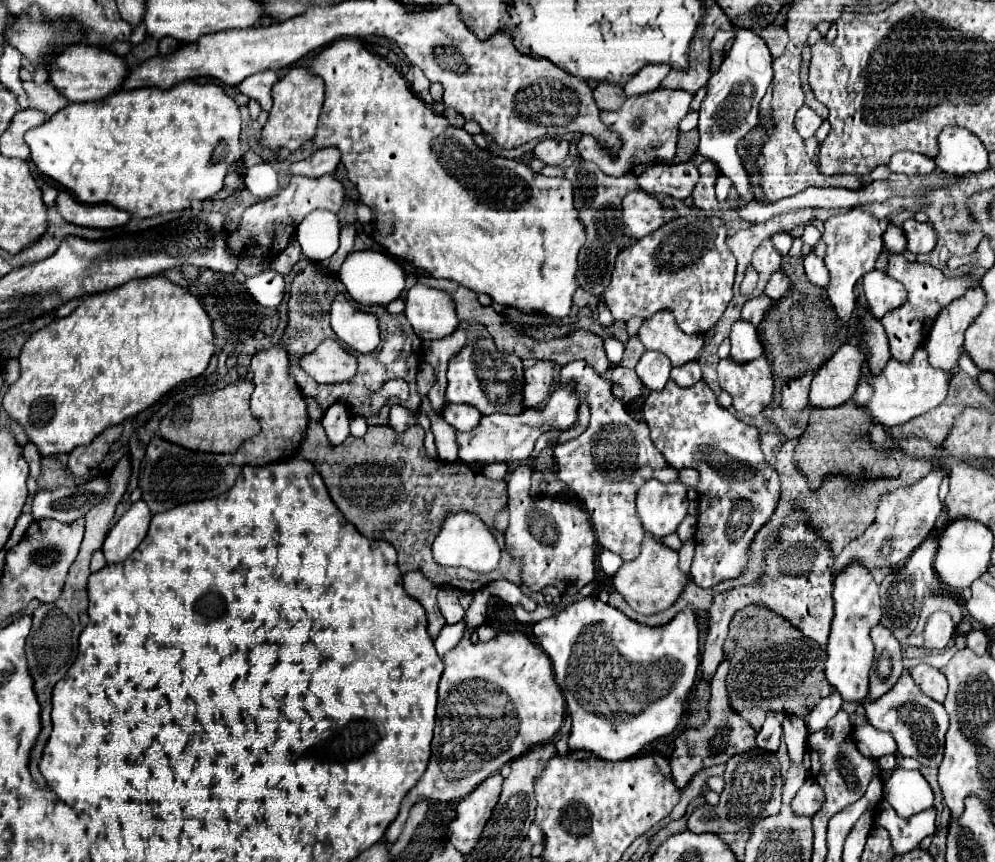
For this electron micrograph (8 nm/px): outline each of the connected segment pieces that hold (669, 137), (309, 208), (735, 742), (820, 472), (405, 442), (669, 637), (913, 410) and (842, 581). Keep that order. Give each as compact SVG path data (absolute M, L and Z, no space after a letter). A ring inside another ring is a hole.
M657 88L647 94L631 96L625 100L619 112L601 112L601 122L617 132L623 140L623 148L619 156L613 160L605 148L597 144L597 140L589 134L583 134L577 148L583 160L595 162L607 176L623 176L627 174L633 166L651 162L651 160L665 160L669 162L675 156L675 146L677 146L677 134L679 134L679 122L685 118L689 112L689 104L693 100L691 92L685 90L669 90L669 88Z
M331 174L321 178L293 176L289 186L283 188L277 196L261 200L243 212L237 230L231 232L229 236L229 246L239 254L257 254L257 256L271 258L289 244L291 236L295 234L295 228L307 214L311 214L313 210L329 210L337 214L343 202L345 202L345 188Z
M725 658L719 668L715 678L711 680L711 698L709 698L709 718L701 728L685 728L677 738L675 738L675 750L671 754L671 774L677 784L677 788L685 788L689 778L697 774L703 768L715 766L715 764L725 764L729 756L737 752L747 752L755 748L755 736L757 730L741 718L737 710L731 708L729 696L727 696L727 686L725 678L729 672L729 658Z
M853 400L835 406L835 408L811 408L809 426L801 436L799 446L795 448L795 464L807 474L811 482L811 490L821 486L821 480L827 474L843 472L853 478L879 478L879 476L897 476L899 466L891 454L877 450L867 432L873 420L869 420L869 412L863 406L857 406Z
M309 422L309 426L307 426L307 434L305 434L305 438L301 440L301 444L299 444L299 448L297 448L297 454L295 456L299 456L299 458L307 458L307 460L311 460L313 462L313 466L315 466L315 470L321 474L321 478L323 478L323 482L327 484L327 490L329 490L329 496L331 496L331 500L337 504L337 508L345 514L345 518L363 534L363 536L367 536L367 538L371 538L371 540L387 540L389 544L393 544L395 546L395 550L397 550L397 556L399 556L399 570L405 574L405 572L413 572L413 570L417 570L417 572L423 572L433 584L443 584L443 582L449 582L449 584L453 584L455 588L459 588L459 590L463 590L463 592L475 592L475 590L479 590L481 586L483 586L483 582L481 582L481 574L477 574L477 572L469 572L469 570L465 570L465 568L447 568L447 566L439 566L435 560L433 560L433 556L431 556L431 544L433 544L433 538L437 536L437 532L441 530L441 524L445 522L445 518L449 516L449 514L457 514L457 512L471 512L471 514L477 514L487 526L489 526L489 530L495 534L497 530L493 530L493 520L495 520L495 516L499 514L499 506L507 506L507 490L505 490L505 480L489 480L489 478L485 478L485 476L481 476L479 472L473 472L467 464L463 464L463 462L441 462L441 460L433 460L433 458L429 458L427 456L427 452L425 452L425 448L423 448L423 428L421 426L413 426L413 428L409 428L405 434L395 434L389 426L369 426L367 428L367 434L363 436L363 438L353 438L353 436L349 436L343 444L339 444L339 446L333 446L333 444L329 444L329 440L327 440L327 436L325 436L325 432L323 432L323 426L319 424L319 422Z
M585 596L579 602L567 604L555 616L537 622L533 634L539 646L547 652L555 680L567 700L567 710L573 714L569 750L589 750L603 760L617 762L635 756L643 746L671 734L681 724L685 716L685 700L693 690L701 660L697 616L691 608L685 608L663 626L645 626L601 602L597 596ZM653 668L667 674L653 674Z
M917 348L917 354L913 354L913 358L909 362L889 360L881 376L867 376L867 382L873 386L875 394L867 402L865 408L869 408L869 412L877 424L891 428L891 426L909 422L911 418L917 418L929 410L935 410L937 406L941 406L949 392L949 380L951 380L951 374L927 364L925 348Z
M851 562L835 576L833 586L833 602L835 616L831 622L829 634L829 650L825 676L829 684L843 696L847 702L861 702L867 698L869 686L869 668L873 664L873 642L869 632L881 620L881 602L879 602L879 586L873 580L871 572L861 562Z

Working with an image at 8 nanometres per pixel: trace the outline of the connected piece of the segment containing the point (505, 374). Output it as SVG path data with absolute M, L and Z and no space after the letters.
M487 340L469 344L457 356L453 356L449 362L447 380L449 380L449 384L447 384L445 400L449 404L471 404L481 414L503 412L503 414L517 416L517 414L525 412L523 362L517 356L509 356L509 354L505 356L505 354L497 352L497 348L493 344L489 344Z

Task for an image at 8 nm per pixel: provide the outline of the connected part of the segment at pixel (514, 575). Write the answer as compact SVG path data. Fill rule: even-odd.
M501 544L501 548L502 556L499 562L499 564L501 564L501 568L499 568L501 578L505 578L505 580L515 582L515 584L519 584L519 586L521 586L521 567L519 563L513 562L511 560L511 556L509 556L509 552L505 552L505 544Z

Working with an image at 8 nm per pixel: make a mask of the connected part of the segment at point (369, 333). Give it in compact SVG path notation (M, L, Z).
M337 294L331 304L331 328L343 344L357 352L369 354L381 342L377 316L357 310L345 294Z

